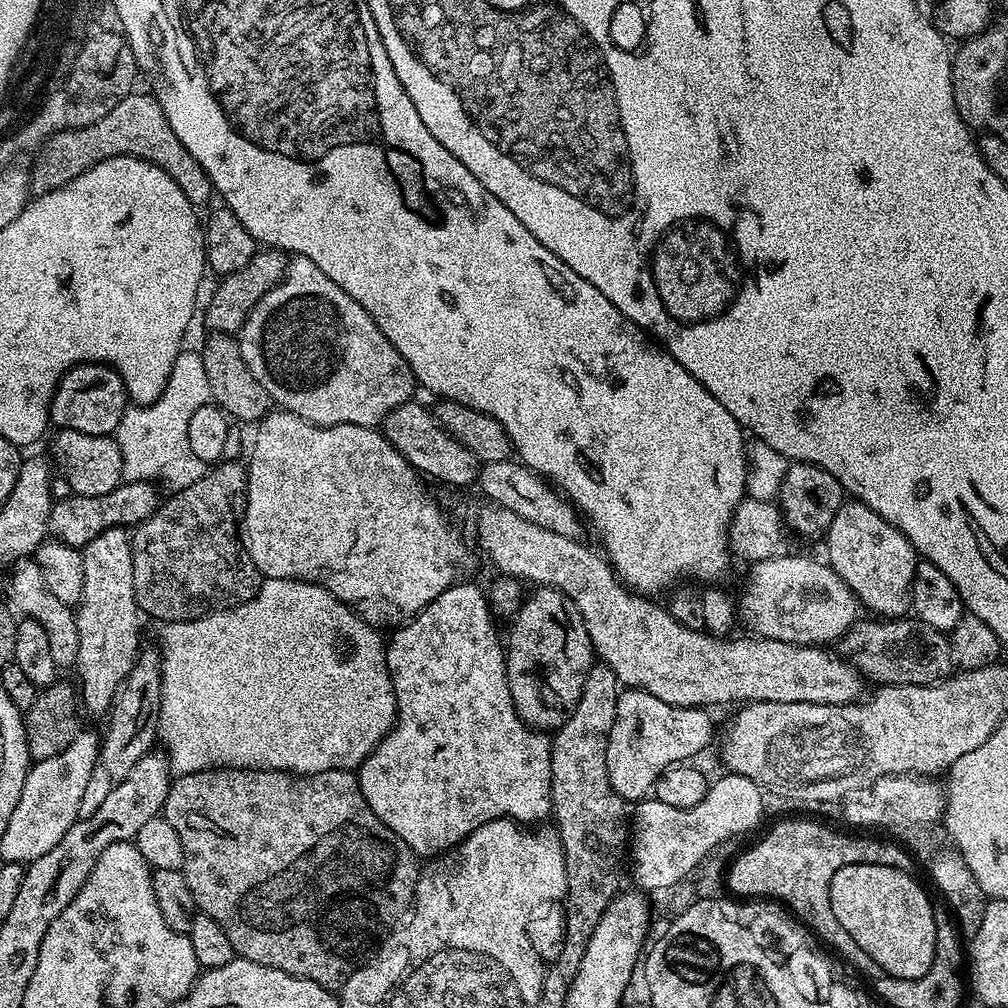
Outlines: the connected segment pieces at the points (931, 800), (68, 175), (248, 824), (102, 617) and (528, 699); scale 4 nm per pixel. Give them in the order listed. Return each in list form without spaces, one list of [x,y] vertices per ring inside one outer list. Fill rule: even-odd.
[[[915,774],[883,776],[882,779],[874,781],[872,787],[859,798],[849,799],[843,805],[844,812],[852,824],[877,824],[880,828],[893,828],[893,830],[905,824],[919,828],[936,826],[944,819],[946,803],[945,785],[936,783],[940,782]]]
[[[136,90],[132,95],[122,98],[122,102],[118,102],[118,106],[114,106],[106,118],[98,118],[98,122],[94,122],[94,126],[84,132],[57,136],[56,140],[52,140],[48,144],[49,149],[44,151],[43,159],[40,159],[39,167],[30,168],[31,187],[40,192],[58,190],[106,158],[137,156],[139,160],[149,161],[166,171],[193,207],[202,207],[214,194],[209,176],[178,140],[155,96],[148,92],[144,95],[142,93]]]
[[[207,768],[173,779],[162,815],[170,822],[170,826],[174,826],[178,842],[182,842],[182,871],[186,886],[190,886],[190,894],[194,894],[197,909],[203,915],[214,918],[214,922],[226,930],[226,938],[230,938],[233,953],[239,959],[258,962],[291,976],[318,982],[318,986],[329,990],[343,986],[350,974],[354,974],[354,970],[358,970],[373,955],[377,945],[397,927],[398,921],[411,909],[416,899],[416,884],[422,871],[421,861],[410,850],[410,846],[406,846],[406,842],[402,842],[402,838],[398,838],[398,834],[394,834],[394,830],[390,830],[390,826],[386,826],[386,822],[382,822],[374,810],[370,810],[362,794],[359,775],[347,768],[322,770],[309,776],[297,776],[291,772],[267,772],[264,768]],[[263,784],[269,784],[272,788],[260,792]]]
[[[111,528],[102,530],[98,538],[84,545],[82,562],[82,598],[75,605],[76,625],[78,626],[78,658],[74,672],[80,675],[78,683],[78,700],[88,712],[107,713],[111,709],[117,692],[130,670],[136,664],[136,657],[142,651],[140,645],[140,620],[142,613],[134,594],[134,558],[132,557],[132,538],[128,528]]]
[[[540,586],[529,596],[527,593],[511,620],[508,636],[506,632],[510,698],[516,713],[529,728],[545,734],[555,733],[574,713],[582,696],[583,683],[594,665],[590,634],[586,634],[578,606],[557,588]]]

